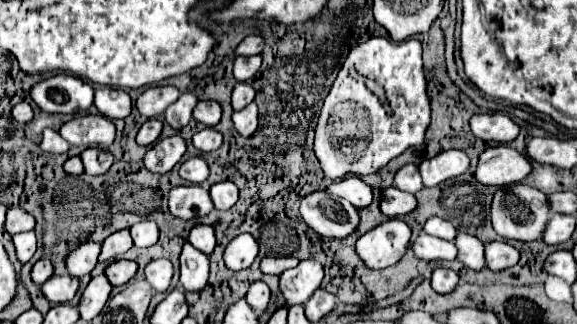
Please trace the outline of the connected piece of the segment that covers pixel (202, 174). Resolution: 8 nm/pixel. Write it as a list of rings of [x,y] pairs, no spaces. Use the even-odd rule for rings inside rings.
[[[197,156],[197,158],[189,158],[187,162],[181,164],[179,174],[181,174],[181,178],[183,178],[185,182],[189,182],[189,184],[201,184],[201,182],[205,182],[207,176],[209,176],[209,166],[207,166],[207,162],[205,162],[203,158],[199,158],[199,156]]]

